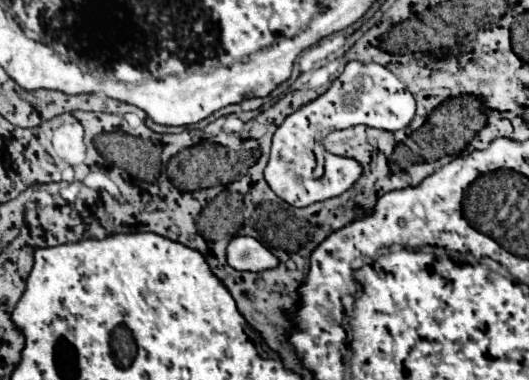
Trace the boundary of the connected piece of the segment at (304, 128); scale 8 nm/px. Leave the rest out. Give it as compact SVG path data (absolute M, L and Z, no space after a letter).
M349 61L345 71L331 83L329 91L291 113L276 130L271 157L265 167L265 181L281 199L292 206L307 207L345 193L361 177L355 159L333 155L323 149L323 137L335 129L367 125L385 131L405 129L415 117L415 99L405 83L377 63Z

